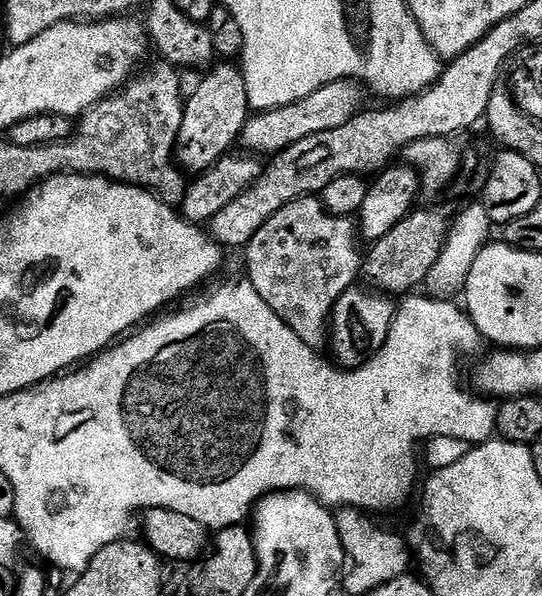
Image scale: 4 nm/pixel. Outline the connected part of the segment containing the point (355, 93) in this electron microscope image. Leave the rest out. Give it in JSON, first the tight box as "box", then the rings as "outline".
{"box":[239,80,367,158],"outline":[[[336,80],[311,94],[307,98],[299,98],[299,102],[272,108],[266,112],[253,112],[242,128],[239,144],[253,154],[266,152],[272,158],[277,153],[295,146],[295,142],[303,142],[303,138],[311,138],[311,134],[323,134],[323,130],[339,130],[339,126],[347,126],[351,118],[358,116],[366,107],[367,89],[358,80]]]}

